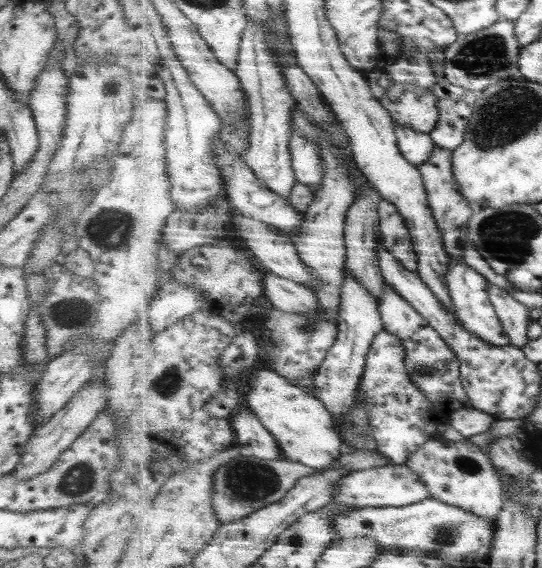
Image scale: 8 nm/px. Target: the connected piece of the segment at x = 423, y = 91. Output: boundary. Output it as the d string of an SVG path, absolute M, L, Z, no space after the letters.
M394 82L382 101L397 123L429 134L439 124L440 98L431 89Z

